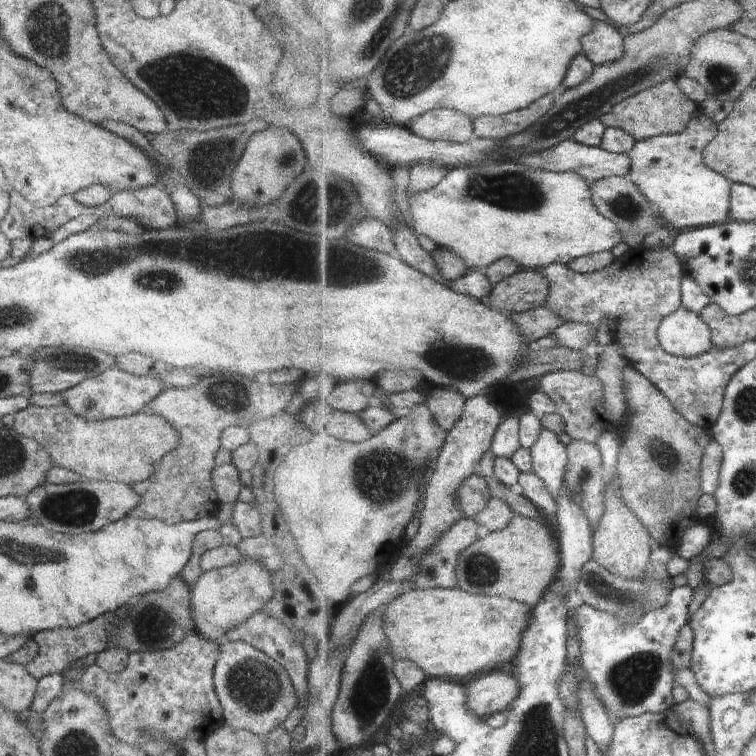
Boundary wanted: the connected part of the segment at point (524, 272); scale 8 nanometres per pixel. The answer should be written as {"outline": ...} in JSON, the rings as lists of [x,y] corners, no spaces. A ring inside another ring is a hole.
{"outline":[[[522,268],[493,288],[488,302],[508,313],[533,311],[548,304],[551,282],[541,269]]]}

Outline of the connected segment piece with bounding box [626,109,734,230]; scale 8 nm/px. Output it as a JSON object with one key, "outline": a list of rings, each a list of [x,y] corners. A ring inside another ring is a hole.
{"outline":[[[699,113],[691,120],[686,132],[675,135],[662,135],[654,139],[637,141],[636,146],[628,153],[633,165],[631,174],[626,176],[661,210],[665,222],[684,230],[684,228],[700,228],[728,222],[731,216],[731,196],[734,183],[727,176],[716,172],[707,165],[705,151],[707,146],[719,134],[719,124],[712,122],[708,116]]]}

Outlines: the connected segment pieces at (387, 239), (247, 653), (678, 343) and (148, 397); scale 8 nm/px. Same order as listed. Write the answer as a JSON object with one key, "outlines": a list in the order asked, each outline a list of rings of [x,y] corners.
{"outlines":[[[[368,217],[347,233],[345,240],[378,252],[394,254],[397,244],[392,229],[376,217]]],[[[228,639],[219,646],[213,681],[225,722],[232,728],[246,729],[261,738],[282,727],[290,711],[298,704],[287,670],[261,650],[242,641]]],[[[684,306],[663,320],[659,337],[663,347],[679,357],[697,357],[715,347],[711,325]]],[[[114,366],[60,394],[65,400],[64,405],[70,407],[80,418],[86,421],[100,421],[145,411],[149,402],[154,400],[164,388],[166,386],[163,382],[152,374],[133,375]]]]}

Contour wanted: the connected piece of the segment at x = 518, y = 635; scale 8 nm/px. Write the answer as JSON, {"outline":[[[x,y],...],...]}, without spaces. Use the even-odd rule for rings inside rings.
{"outline":[[[418,588],[413,591],[408,591],[404,596],[397,598],[394,601],[394,604],[382,606],[382,608],[379,608],[378,613],[384,613],[387,616],[388,636],[391,638],[393,653],[396,658],[415,660],[424,670],[427,670],[428,674],[434,679],[450,676],[450,678],[462,678],[462,680],[466,680],[466,678],[476,676],[476,674],[480,674],[480,672],[491,672],[497,670],[498,666],[506,664],[506,662],[514,662],[514,660],[519,657],[523,647],[523,636],[534,622],[533,612],[535,612],[535,608],[536,607],[533,607],[531,604],[510,597],[470,594],[469,592],[464,592],[464,590],[460,588]]]}

